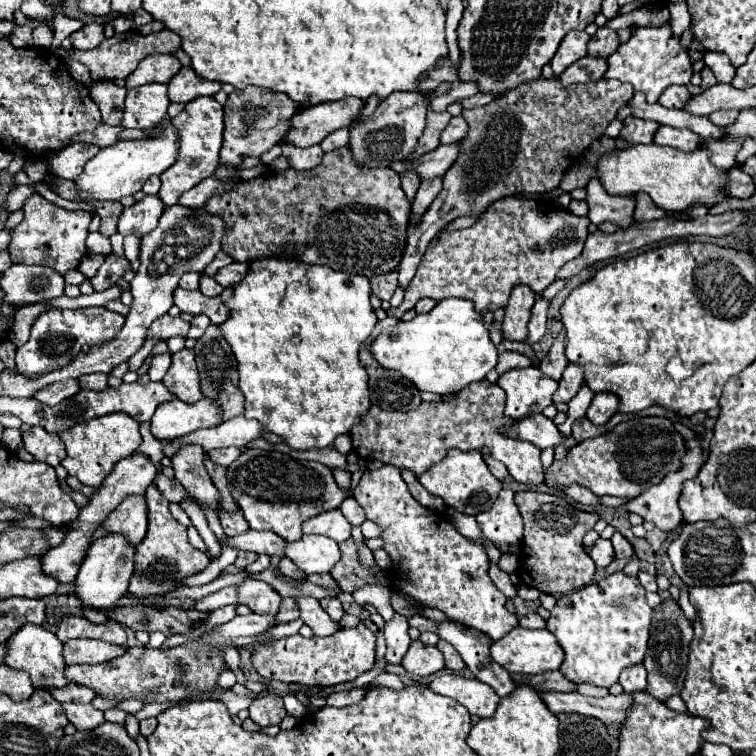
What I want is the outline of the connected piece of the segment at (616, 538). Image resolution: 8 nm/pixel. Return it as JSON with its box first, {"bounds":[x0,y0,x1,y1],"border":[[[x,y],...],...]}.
{"bounds":[611,531,633,559],"border":[[[619,531],[611,537],[611,541],[613,541],[613,547],[617,551],[617,559],[623,559],[623,557],[631,557],[633,555],[633,545]]]}

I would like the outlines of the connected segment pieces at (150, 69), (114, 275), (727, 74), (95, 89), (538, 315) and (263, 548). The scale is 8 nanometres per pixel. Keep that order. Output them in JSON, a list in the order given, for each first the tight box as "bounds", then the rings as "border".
[{"bounds":[125,55,181,89],"border":[[[149,55],[125,79],[125,89],[133,89],[145,83],[167,83],[179,69],[181,63],[175,55]]]},{"bounds":[91,253,129,291],"border":[[[113,253],[107,255],[105,263],[99,267],[97,275],[91,279],[91,285],[95,287],[95,291],[105,291],[107,287],[115,285],[123,277],[127,267],[129,267],[129,261],[125,257],[117,257]]]},{"bounds":[703,53,735,83],"border":[[[705,53],[705,57],[703,57],[703,61],[705,61],[705,65],[713,71],[713,75],[715,75],[715,79],[719,81],[719,83],[731,83],[733,81],[733,77],[735,77],[735,67],[731,65],[731,61],[729,61],[729,57],[727,55],[721,55],[721,53]]]},{"bounds":[91,81,125,125],"border":[[[95,81],[91,85],[91,97],[97,99],[103,123],[109,125],[121,125],[123,119],[123,101],[125,101],[125,89],[113,85],[111,81]]]},{"bounds":[527,297,549,343],"border":[[[539,297],[533,305],[531,311],[531,321],[529,321],[529,339],[527,343],[537,343],[543,335],[545,335],[545,323],[547,323],[547,309],[549,309],[549,301]]]},{"bounds":[223,531,287,557],"border":[[[245,531],[237,537],[231,537],[227,539],[223,545],[233,545],[241,551],[255,551],[255,553],[265,553],[265,555],[279,555],[283,557],[285,555],[285,545],[287,541],[283,541],[277,533],[271,533],[271,531]]]}]

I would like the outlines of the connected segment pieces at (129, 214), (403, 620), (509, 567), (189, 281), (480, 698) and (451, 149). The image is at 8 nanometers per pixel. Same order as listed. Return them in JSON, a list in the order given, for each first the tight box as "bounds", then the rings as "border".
[{"bounds":[117,195,165,237],"border":[[[145,195],[133,207],[127,207],[121,213],[121,219],[117,223],[117,231],[121,235],[135,233],[135,235],[143,237],[145,233],[149,233],[157,227],[157,221],[163,211],[165,211],[165,205],[159,199],[159,195]]]},{"bounds":[383,613,412,663],"border":[[[395,613],[391,621],[385,623],[383,635],[387,641],[387,653],[385,653],[385,661],[387,663],[401,663],[405,657],[405,651],[409,649],[412,639],[408,635],[409,624],[408,619],[401,613]]]},{"bounds":[499,553,519,573],"border":[[[503,553],[503,557],[499,559],[499,567],[505,571],[505,573],[513,573],[519,565],[519,557],[513,555],[513,553]]]},{"bounds":[179,273,199,291],"border":[[[185,273],[183,277],[181,277],[181,281],[179,281],[179,287],[183,287],[183,289],[187,289],[187,291],[195,291],[195,289],[199,289],[199,273]]]},{"bounds":[429,673,499,717],"border":[[[443,673],[435,677],[429,687],[439,693],[459,701],[471,715],[491,717],[499,705],[499,695],[487,683],[477,679],[465,679],[455,673]]]},{"bounds":[391,143,461,179],"border":[[[451,143],[451,145],[439,145],[435,151],[421,155],[419,159],[411,161],[411,163],[391,163],[391,169],[401,173],[409,167],[413,167],[421,179],[433,179],[433,177],[443,177],[449,167],[453,167],[453,163],[457,161],[457,155],[461,151],[461,143]]]}]

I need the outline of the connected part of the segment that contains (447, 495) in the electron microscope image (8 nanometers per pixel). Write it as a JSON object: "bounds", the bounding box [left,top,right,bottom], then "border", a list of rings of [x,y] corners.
{"bounds":[419,449,501,515],"border":[[[449,449],[445,461],[435,463],[429,471],[419,475],[419,483],[431,495],[441,497],[449,507],[465,515],[477,515],[481,511],[489,511],[501,491],[501,481],[491,475],[483,455],[479,451],[461,451],[461,449]]]}

